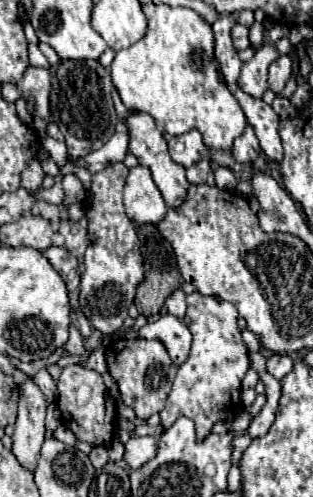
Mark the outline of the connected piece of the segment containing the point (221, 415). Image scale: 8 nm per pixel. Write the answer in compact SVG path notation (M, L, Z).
M195 291L187 295L187 315L183 323L193 335L191 351L187 361L179 367L167 405L159 415L163 429L169 429L179 417L189 417L195 423L197 437L203 439L211 433L215 423L233 421L243 411L241 381L251 367L249 351L237 327L237 309L227 301L215 301Z

